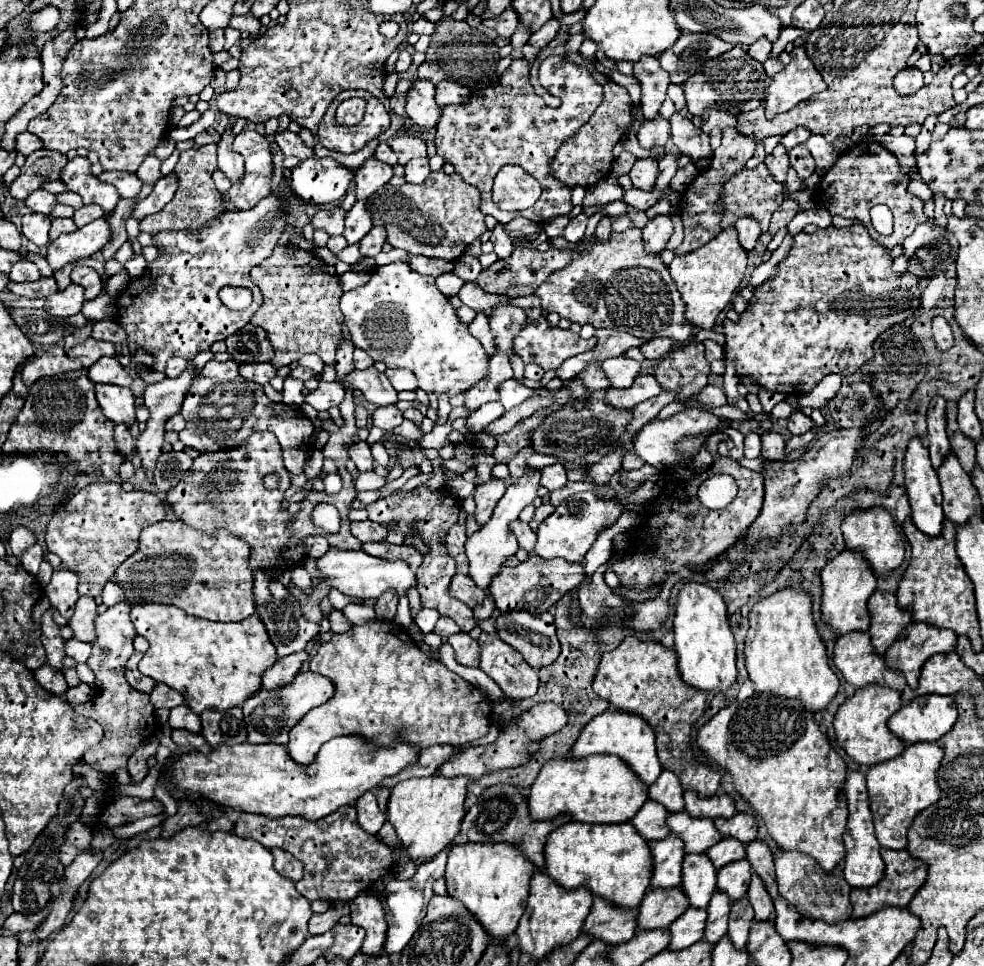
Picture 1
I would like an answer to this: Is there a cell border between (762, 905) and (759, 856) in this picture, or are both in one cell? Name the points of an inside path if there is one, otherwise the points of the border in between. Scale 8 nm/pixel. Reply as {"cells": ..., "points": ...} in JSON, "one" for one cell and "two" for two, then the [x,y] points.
{"cells":"two","points":[[753,873],[758,875],[758,878],[762,881],[762,884],[766,887],[767,893],[769,893],[770,898],[774,900]]}

